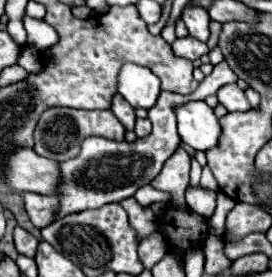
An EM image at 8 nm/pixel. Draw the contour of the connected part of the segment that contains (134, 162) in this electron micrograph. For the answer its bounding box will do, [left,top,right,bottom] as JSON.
[54,61,238,219]

